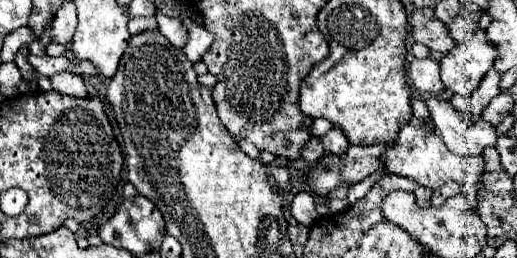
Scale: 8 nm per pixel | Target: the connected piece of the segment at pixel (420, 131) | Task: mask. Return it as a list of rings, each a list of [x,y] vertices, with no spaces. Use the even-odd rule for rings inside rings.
[[[405,125],[399,131],[393,149],[389,149],[389,153],[385,153],[385,165],[381,165],[381,169],[395,173],[395,175],[411,177],[419,185],[425,185],[431,189],[441,187],[445,181],[455,181],[463,193],[469,193],[471,189],[475,189],[477,181],[481,179],[481,175],[485,171],[483,157],[461,157],[461,155],[451,153],[439,135],[429,135],[425,131],[425,125],[421,125],[421,127]]]

